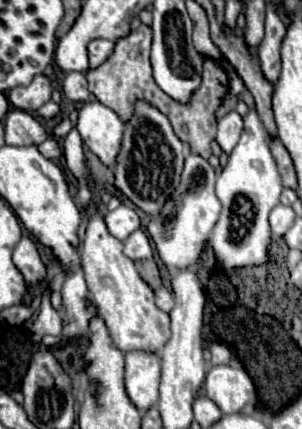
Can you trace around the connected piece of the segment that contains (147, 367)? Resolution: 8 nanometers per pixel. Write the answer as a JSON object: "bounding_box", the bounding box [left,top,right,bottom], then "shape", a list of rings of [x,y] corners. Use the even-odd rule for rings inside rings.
{"bounding_box":[124,351,160,413],"shape":[[[142,351],[126,353],[124,385],[130,401],[138,411],[146,413],[148,409],[152,409],[158,403],[160,357]]]}

